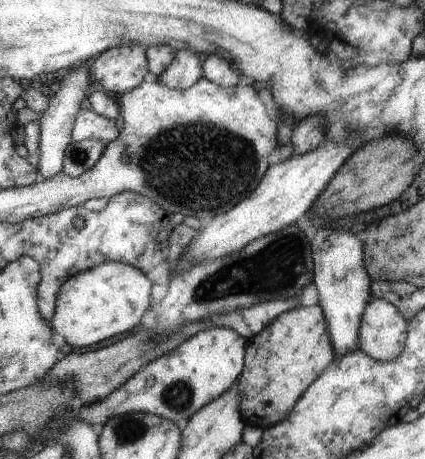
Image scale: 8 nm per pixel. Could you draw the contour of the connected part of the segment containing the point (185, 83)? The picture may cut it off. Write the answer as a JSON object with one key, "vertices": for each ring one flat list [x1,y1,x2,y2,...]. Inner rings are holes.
{"vertices":[[182,48,177,51,174,63,158,79,168,84,169,88,182,91,192,88,203,77,203,63,198,52]]}

